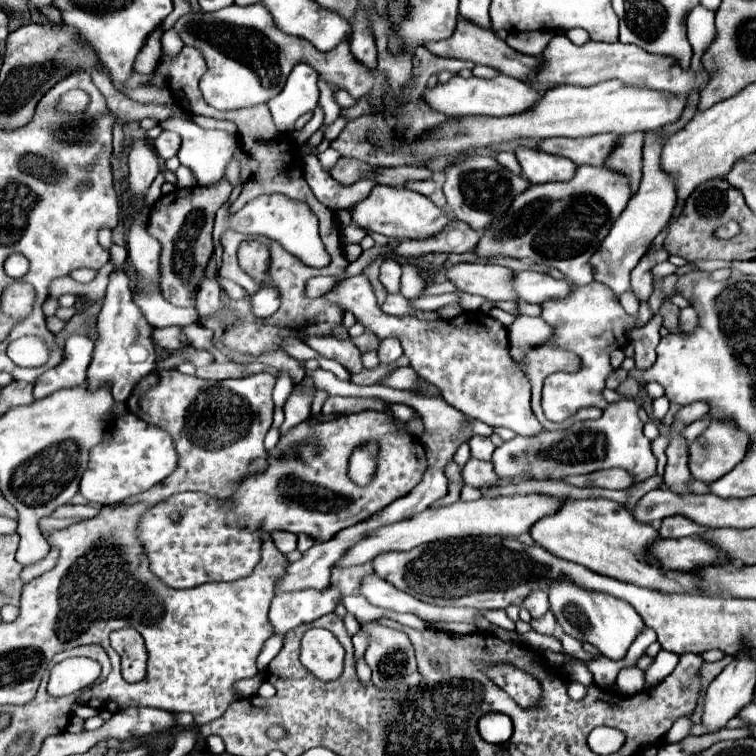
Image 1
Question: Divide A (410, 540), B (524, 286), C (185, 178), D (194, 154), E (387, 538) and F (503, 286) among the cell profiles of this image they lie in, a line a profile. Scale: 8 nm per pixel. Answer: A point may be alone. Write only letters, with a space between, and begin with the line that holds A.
A E
B
C
D
F

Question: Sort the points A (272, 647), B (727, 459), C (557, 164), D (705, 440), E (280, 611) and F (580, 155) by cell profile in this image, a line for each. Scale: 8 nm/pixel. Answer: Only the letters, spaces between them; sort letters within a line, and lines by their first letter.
A
B D
C
E
F

